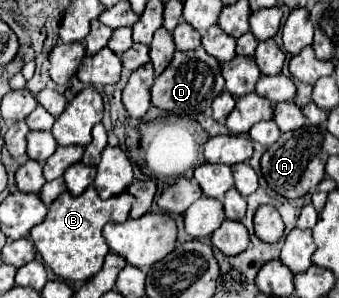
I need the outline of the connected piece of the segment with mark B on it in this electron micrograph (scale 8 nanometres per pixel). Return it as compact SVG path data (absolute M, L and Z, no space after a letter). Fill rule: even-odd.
M90 185L82 195L74 197L68 191L64 191L48 209L48 215L42 223L38 223L32 231L30 237L34 241L36 251L42 255L46 265L62 279L66 281L86 281L94 277L106 253L110 251L104 237L102 237L102 227L106 223L122 223L128 219L132 207L132 195L128 191L114 195L110 199L100 199L94 185ZM120 219L120 221L114 221Z

